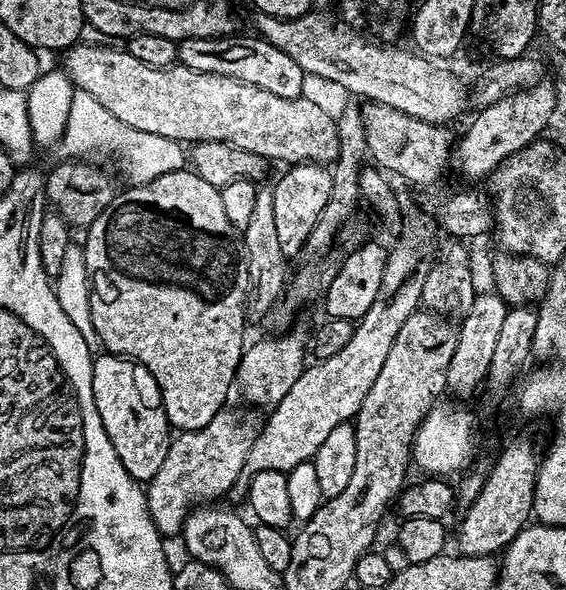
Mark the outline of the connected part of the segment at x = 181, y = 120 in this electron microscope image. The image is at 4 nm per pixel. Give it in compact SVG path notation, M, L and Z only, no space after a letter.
M71 45L61 54L61 68L70 76L75 89L88 91L92 99L99 101L120 123L136 127L136 131L148 131L152 135L164 135L164 139L176 139L183 143L215 141L226 143L244 151L255 152L270 163L333 163L338 159L338 126L335 114L321 109L306 95L292 99L280 99L272 91L264 91L252 83L237 81L224 75L196 71L175 63L170 68L152 67L140 63L136 55L126 52L125 48L113 49L110 45Z

